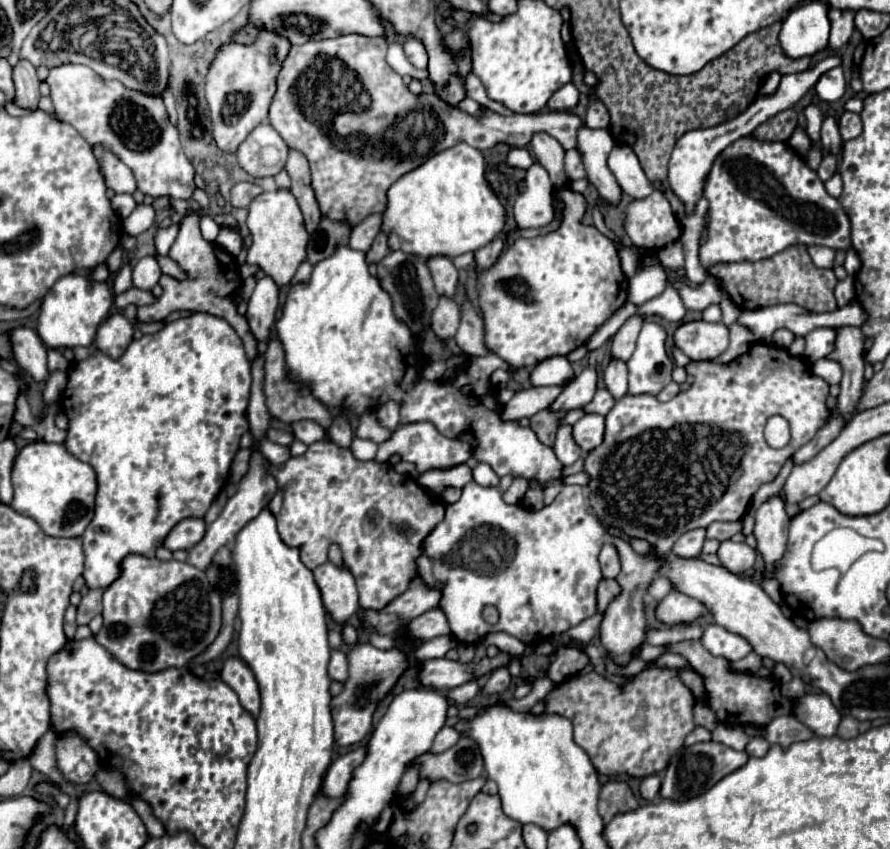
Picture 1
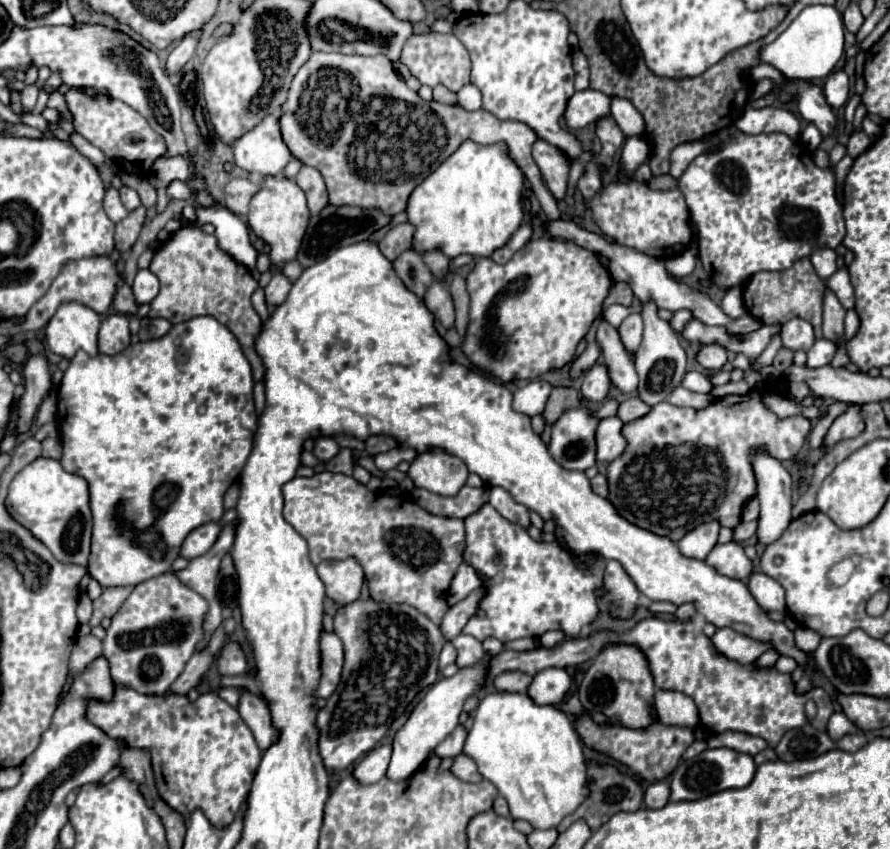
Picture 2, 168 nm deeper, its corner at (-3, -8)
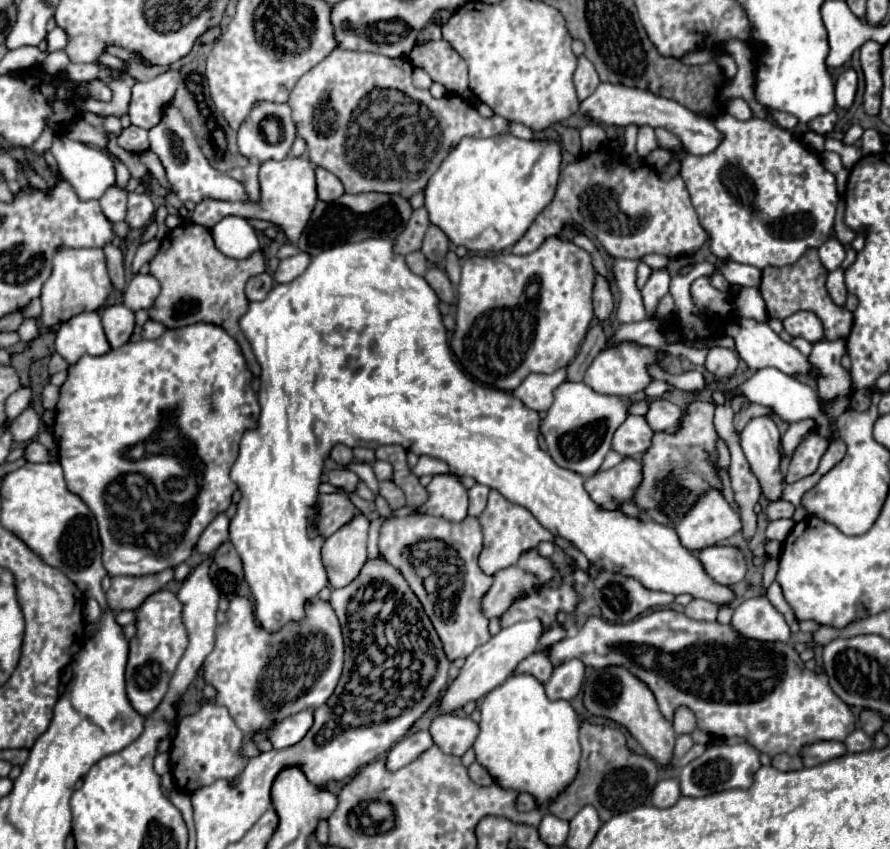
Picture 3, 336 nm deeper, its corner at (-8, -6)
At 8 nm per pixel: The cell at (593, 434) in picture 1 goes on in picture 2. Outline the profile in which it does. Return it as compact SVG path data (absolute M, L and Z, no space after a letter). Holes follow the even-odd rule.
M604 418L598 426L598 460L612 462L626 448L626 438L622 434L624 422L620 418Z

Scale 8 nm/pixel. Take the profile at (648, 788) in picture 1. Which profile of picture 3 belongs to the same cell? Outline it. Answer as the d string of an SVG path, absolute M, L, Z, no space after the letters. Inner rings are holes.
M665 778L661 782L657 782L657 786L651 792L651 804L655 808L669 808L679 800L681 792L679 792L679 782L673 778Z

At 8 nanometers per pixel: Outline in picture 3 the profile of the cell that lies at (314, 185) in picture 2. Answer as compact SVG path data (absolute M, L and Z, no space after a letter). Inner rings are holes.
M315 168L315 176L317 176L317 196L319 196L319 200L333 202L339 196L343 196L343 184L335 174L331 174L325 168Z

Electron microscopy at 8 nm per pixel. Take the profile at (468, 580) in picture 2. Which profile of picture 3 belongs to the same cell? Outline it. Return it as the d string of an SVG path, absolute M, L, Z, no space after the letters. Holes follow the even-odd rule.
M491 490L487 508L479 516L479 522L483 526L483 536L485 536L483 550L479 554L479 568L483 568L483 572L487 572L487 576L493 576L495 572L499 572L503 568L515 566L519 556L525 550L535 548L539 542L553 540L553 534L547 528L543 528L527 508L509 502L505 496L501 496L495 490Z

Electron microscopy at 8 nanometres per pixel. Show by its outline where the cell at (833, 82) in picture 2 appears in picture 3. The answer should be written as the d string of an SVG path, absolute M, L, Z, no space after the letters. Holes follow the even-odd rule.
M849 68L849 70L841 72L837 82L835 82L835 100L837 100L837 106L849 108L853 104L855 92L857 92L857 74L855 74L853 68Z

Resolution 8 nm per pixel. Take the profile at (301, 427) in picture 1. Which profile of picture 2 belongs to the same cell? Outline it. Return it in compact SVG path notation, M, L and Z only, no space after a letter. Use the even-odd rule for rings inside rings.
M318 438L314 444L314 454L324 462L334 458L338 452L340 452L340 446L334 438Z

